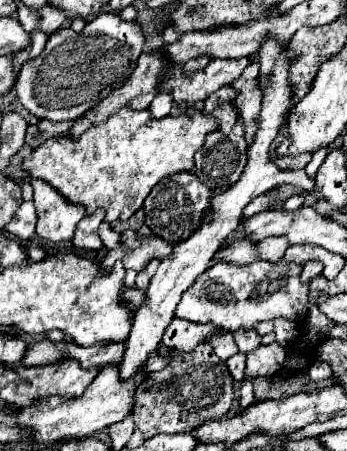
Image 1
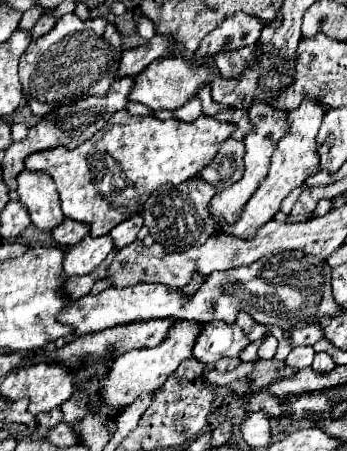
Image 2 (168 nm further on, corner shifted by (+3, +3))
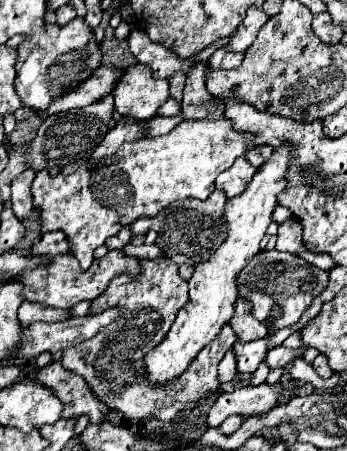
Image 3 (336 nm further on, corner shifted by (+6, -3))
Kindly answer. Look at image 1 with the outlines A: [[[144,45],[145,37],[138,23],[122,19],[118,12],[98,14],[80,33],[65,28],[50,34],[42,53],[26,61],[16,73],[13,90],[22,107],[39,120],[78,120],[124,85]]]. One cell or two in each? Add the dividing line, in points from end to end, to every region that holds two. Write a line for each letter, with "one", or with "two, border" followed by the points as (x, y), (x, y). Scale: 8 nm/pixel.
A: one

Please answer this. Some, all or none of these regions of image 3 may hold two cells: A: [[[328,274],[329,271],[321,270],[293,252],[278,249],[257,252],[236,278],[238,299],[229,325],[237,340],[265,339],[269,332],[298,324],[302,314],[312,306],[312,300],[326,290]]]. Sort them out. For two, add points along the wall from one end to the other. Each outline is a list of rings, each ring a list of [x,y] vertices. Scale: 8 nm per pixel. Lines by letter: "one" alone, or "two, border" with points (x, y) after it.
A: two, border (238, 297), (243, 298), (250, 305), (250, 314), (269, 331)

